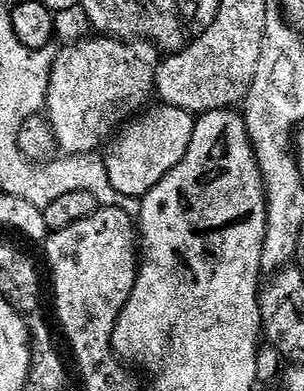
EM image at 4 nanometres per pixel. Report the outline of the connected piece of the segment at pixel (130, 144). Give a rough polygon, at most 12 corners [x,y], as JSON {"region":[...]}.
{"region":[[150,107],[104,157],[111,186],[144,197],[191,146],[194,113]]}

